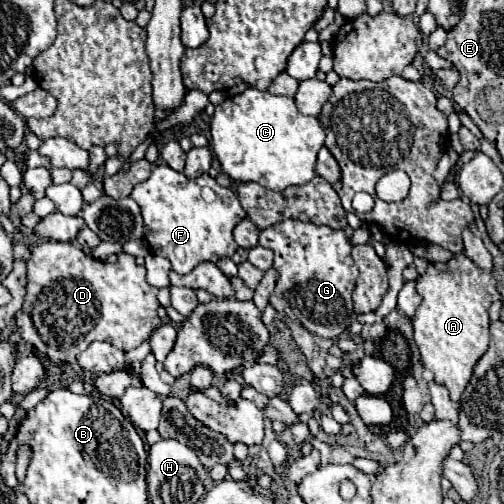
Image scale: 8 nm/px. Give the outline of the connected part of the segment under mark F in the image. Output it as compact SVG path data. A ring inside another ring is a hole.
M156 164L150 178L138 182L130 196L140 206L144 238L152 246L150 250L168 258L174 272L188 274L200 262L218 262L220 258L230 258L238 250L232 230L246 212L240 206L238 196L230 188L222 188L210 174L190 180L168 164Z

